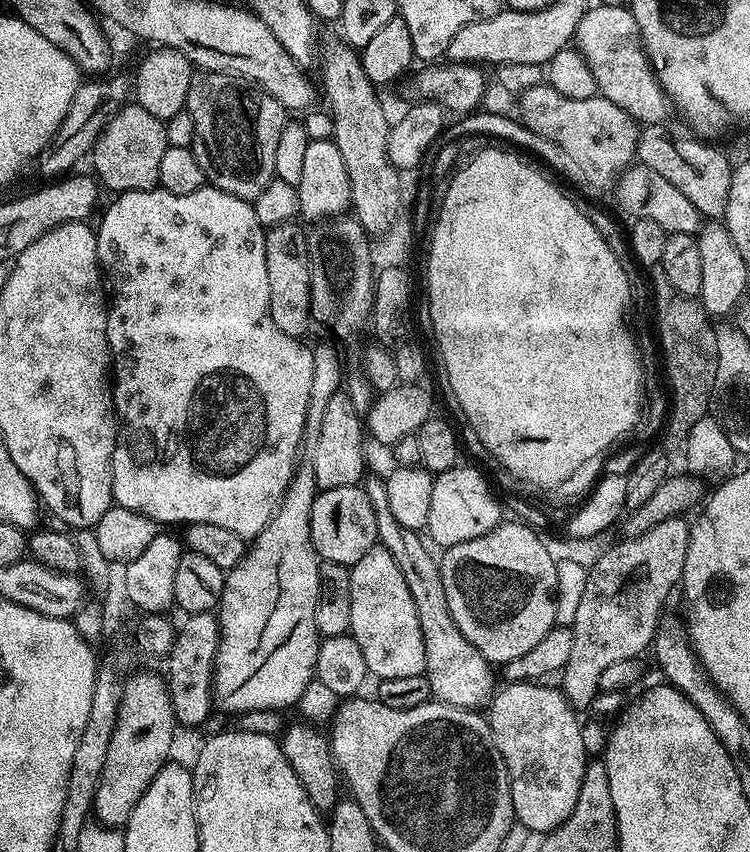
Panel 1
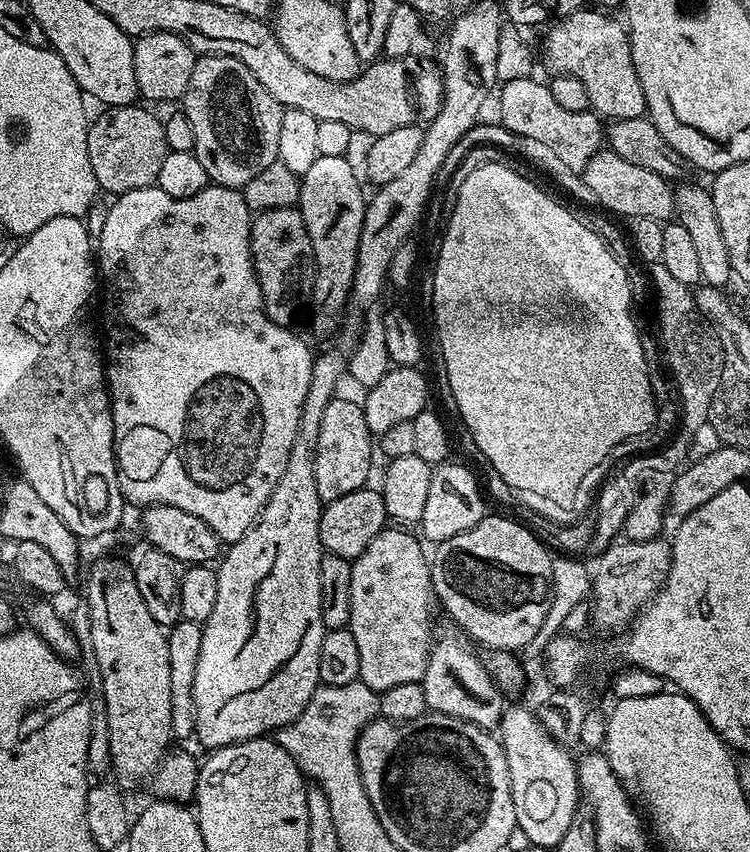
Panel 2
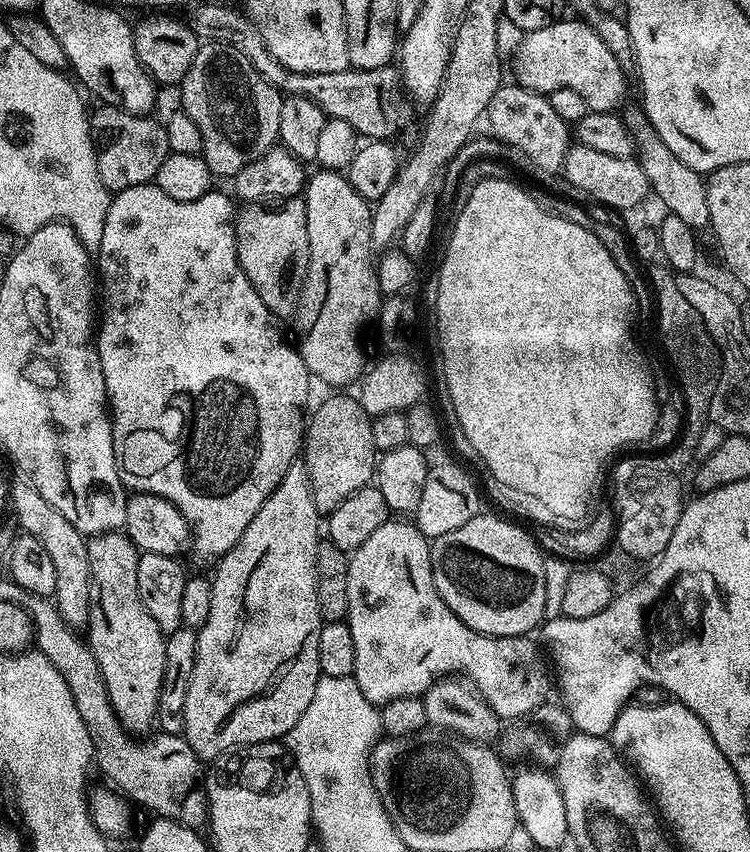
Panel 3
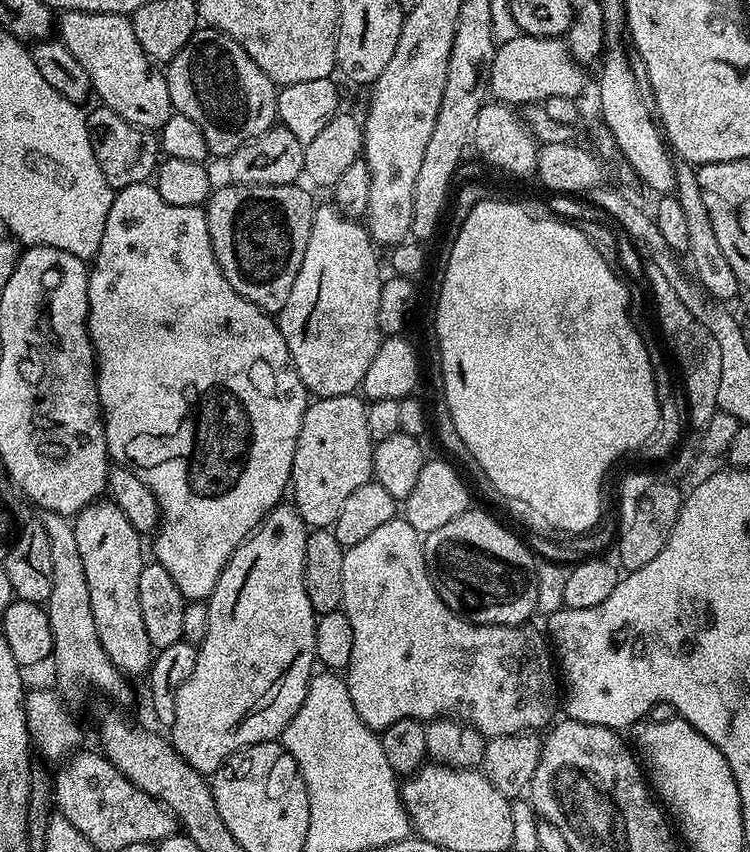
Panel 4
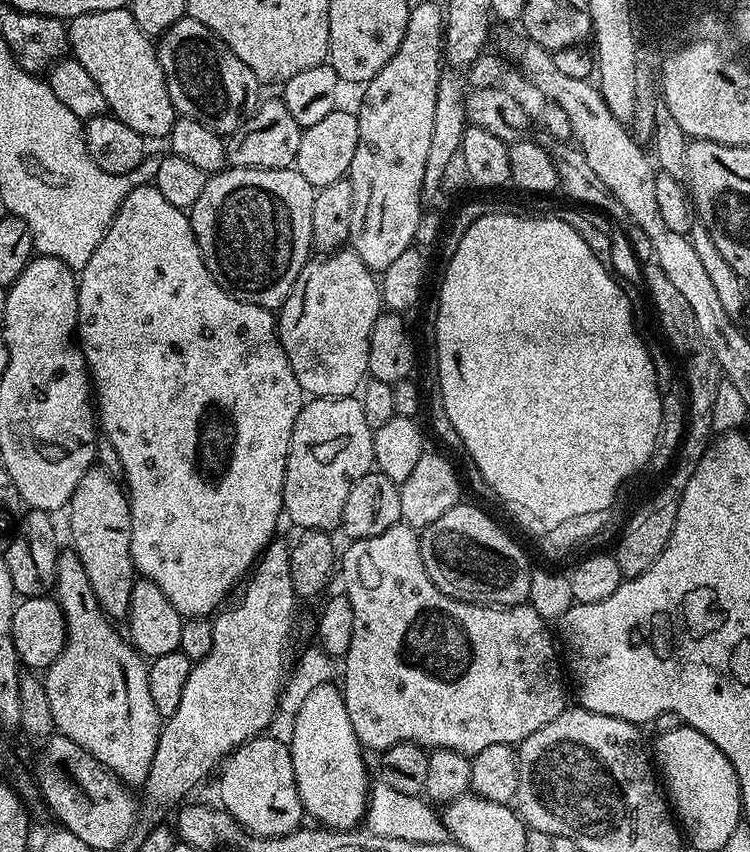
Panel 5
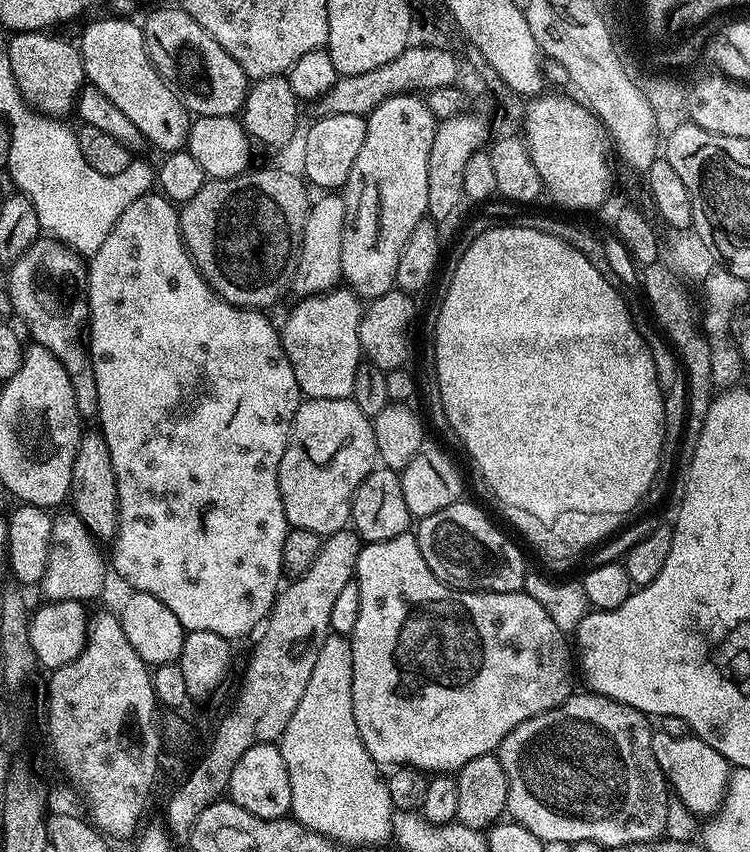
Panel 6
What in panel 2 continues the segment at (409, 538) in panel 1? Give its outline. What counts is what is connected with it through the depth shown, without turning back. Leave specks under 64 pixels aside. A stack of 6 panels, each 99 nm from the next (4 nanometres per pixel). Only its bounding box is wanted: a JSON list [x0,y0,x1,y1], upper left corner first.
[424,627,506,730]

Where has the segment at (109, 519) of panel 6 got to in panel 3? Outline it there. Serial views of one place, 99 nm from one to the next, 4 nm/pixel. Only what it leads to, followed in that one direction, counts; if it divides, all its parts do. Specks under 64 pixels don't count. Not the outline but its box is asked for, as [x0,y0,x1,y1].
[86,531,166,734]

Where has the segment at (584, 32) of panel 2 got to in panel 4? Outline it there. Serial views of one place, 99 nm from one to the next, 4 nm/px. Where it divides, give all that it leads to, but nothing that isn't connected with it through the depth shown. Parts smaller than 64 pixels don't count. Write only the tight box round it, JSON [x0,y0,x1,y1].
[490,34,585,106]

